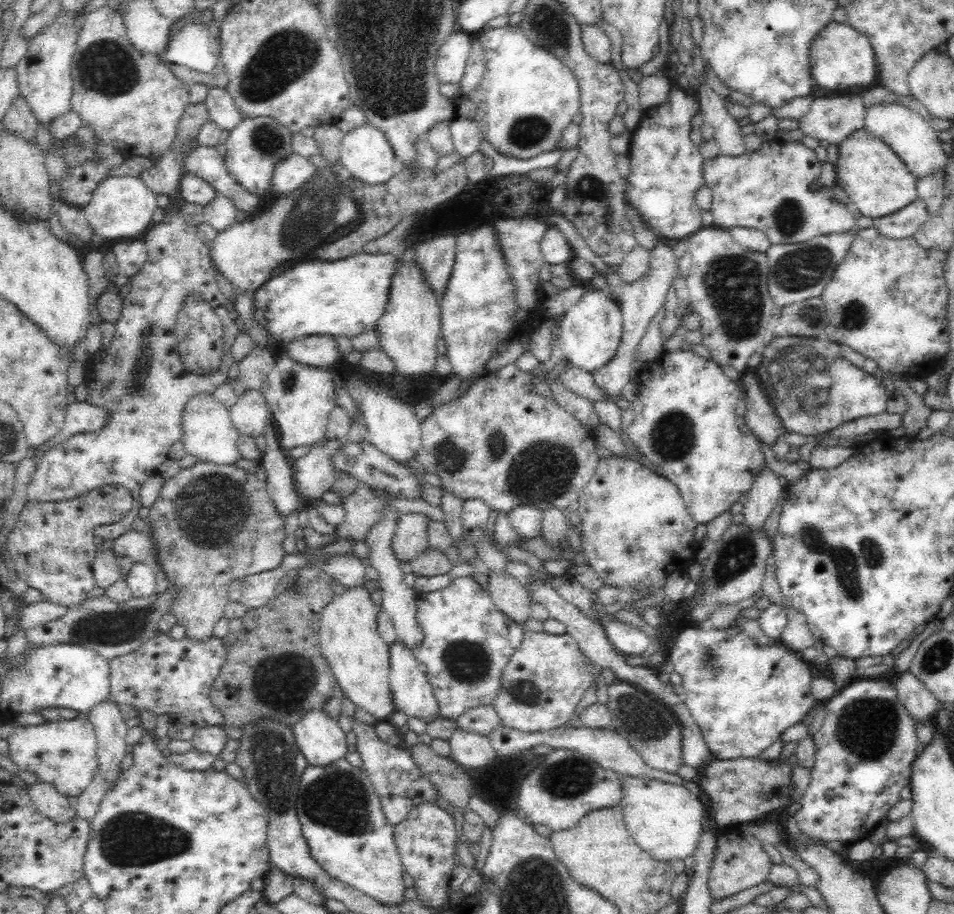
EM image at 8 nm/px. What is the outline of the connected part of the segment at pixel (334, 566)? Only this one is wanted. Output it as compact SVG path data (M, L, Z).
M353 554L334 555L322 568L322 571L332 575L346 589L360 586L360 580L367 580L365 568L361 559Z

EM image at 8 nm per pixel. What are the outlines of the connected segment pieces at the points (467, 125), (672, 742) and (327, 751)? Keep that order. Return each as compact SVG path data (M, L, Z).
M457 116L449 122L449 127L455 152L461 157L468 158L468 156L479 150L481 140L484 138L475 119Z
M612 683L608 685L607 692L607 707L613 720L612 728L626 738L647 766L678 774L684 764L681 733L683 726L670 709L648 691L630 683Z
M309 710L292 727L296 744L311 766L327 766L348 752L346 733L324 711Z

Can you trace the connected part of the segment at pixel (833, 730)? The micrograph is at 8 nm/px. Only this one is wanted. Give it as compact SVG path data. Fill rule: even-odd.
M881 677L874 678L856 678L845 685L842 690L839 690L834 696L830 696L824 701L825 717L822 726L816 734L813 734L816 745L816 764L811 772L811 782L806 788L804 795L798 802L802 805L795 816L795 820L800 827L802 833L814 842L831 842L838 841L843 844L854 844L857 841L868 839L872 832L877 828L879 822L886 818L890 808L893 808L901 800L902 788L909 786L910 774L916 756L918 756L918 737L916 737L914 720L907 711L907 708L899 700L896 689ZM828 790L834 791L834 797L829 798L826 794Z

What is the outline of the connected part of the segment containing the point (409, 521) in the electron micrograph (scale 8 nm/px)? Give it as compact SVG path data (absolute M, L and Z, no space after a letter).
M421 512L400 515L391 547L395 557L409 563L429 548L427 524L430 517Z

